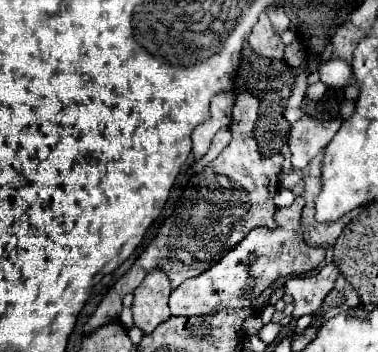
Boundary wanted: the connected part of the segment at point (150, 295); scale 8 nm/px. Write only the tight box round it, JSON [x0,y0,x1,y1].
[133,270,171,334]

